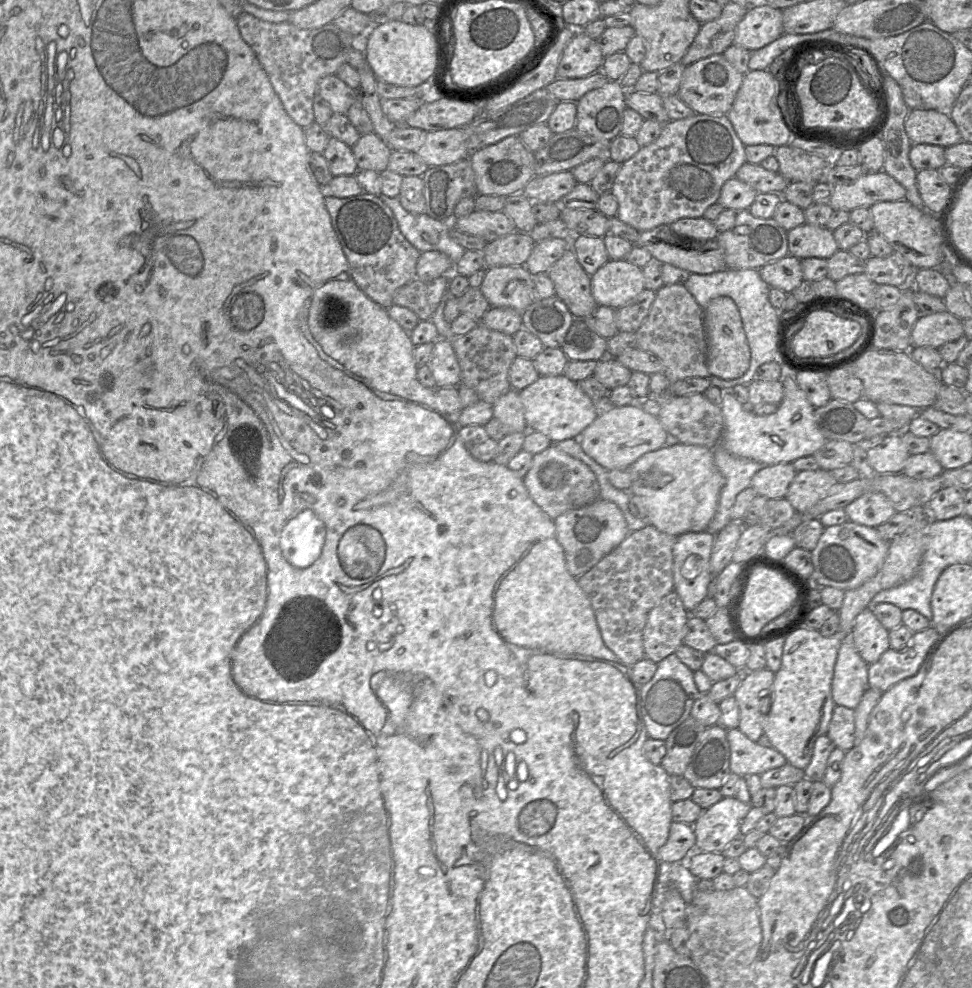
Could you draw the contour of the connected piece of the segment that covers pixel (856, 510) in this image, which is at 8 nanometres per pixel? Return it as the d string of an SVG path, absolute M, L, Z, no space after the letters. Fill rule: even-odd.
M867 492L844 508L848 520L868 527L878 527L897 512L881 492Z

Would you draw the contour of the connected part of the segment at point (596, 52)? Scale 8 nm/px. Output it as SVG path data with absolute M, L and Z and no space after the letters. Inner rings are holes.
M575 31L574 36L563 50L557 67L558 79L587 77L601 70L603 54L596 42L583 31Z

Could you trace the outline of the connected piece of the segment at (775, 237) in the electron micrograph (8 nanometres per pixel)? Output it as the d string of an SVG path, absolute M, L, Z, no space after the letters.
M749 210L737 212L734 226L716 238L724 251L727 269L760 269L789 254L787 231L773 218L754 217Z

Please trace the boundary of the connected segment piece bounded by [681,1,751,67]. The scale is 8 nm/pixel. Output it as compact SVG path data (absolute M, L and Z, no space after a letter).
M729 1L720 17L701 24L698 34L688 48L681 63L687 67L698 60L723 54L733 44L735 30L751 6L741 6Z

